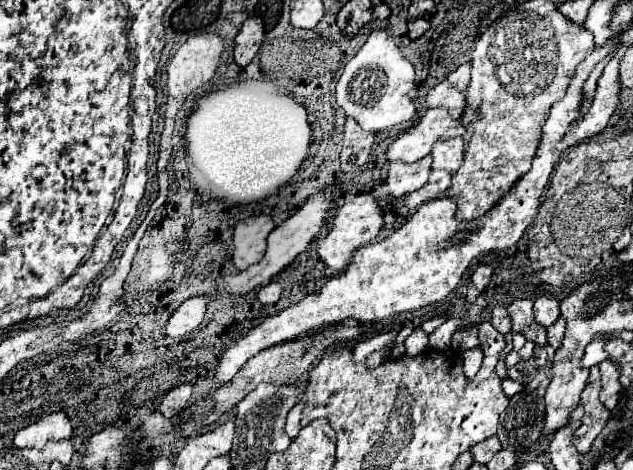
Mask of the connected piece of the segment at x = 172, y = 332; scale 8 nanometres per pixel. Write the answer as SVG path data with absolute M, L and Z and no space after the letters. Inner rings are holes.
M190 297L186 299L168 319L166 323L166 337L180 339L192 329L196 329L206 313L206 305L210 303L208 297Z

